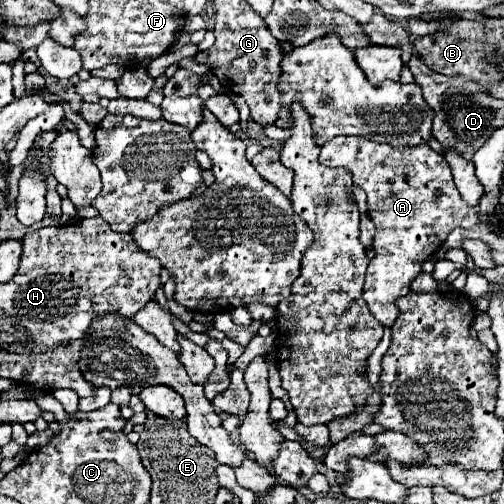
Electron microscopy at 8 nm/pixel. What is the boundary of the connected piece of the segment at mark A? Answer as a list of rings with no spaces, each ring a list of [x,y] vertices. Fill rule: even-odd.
[[[336,137],[324,143],[320,149],[320,163],[326,167],[344,167],[352,173],[354,185],[362,187],[368,195],[368,215],[376,225],[376,235],[372,241],[372,249],[376,257],[368,263],[366,271],[366,283],[364,283],[364,301],[370,309],[370,313],[384,325],[392,327],[392,323],[398,317],[396,299],[410,293],[410,283],[422,273],[422,263],[436,253],[446,237],[456,229],[470,229],[478,223],[478,211],[476,207],[470,207],[460,193],[456,191],[452,173],[448,163],[444,163],[444,157],[430,149],[428,145],[416,145],[416,147],[392,147],[392,145],[378,145],[368,139],[360,137]]]

